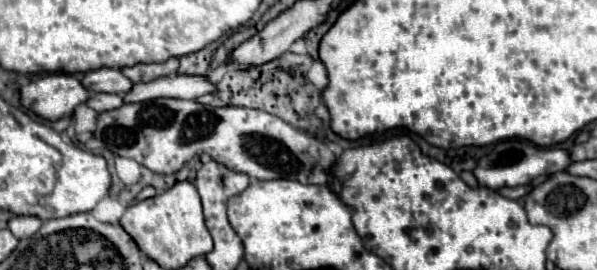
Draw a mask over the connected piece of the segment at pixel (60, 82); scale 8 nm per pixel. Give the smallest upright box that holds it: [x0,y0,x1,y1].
[20,73,90,121]

